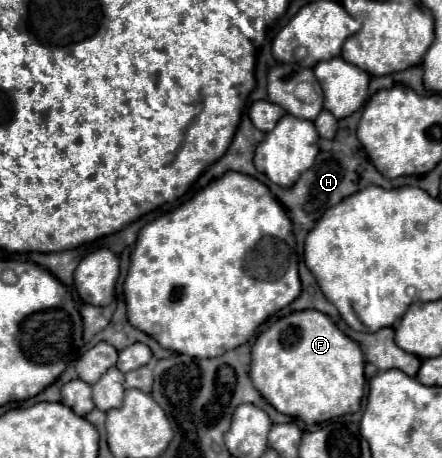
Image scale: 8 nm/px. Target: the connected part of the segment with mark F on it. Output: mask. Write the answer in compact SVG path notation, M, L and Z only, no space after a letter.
M306 309L278 319L258 335L252 345L250 379L276 411L316 425L360 409L364 368L360 345L348 339L326 313Z

